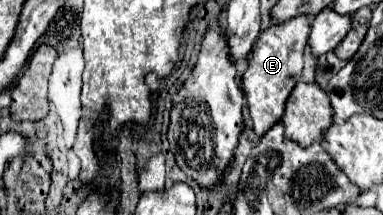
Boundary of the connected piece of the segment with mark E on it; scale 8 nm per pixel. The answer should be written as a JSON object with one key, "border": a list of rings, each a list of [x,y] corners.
{"border":[[[297,16],[297,18],[289,18],[283,24],[271,24],[255,42],[249,66],[241,78],[241,88],[247,100],[251,128],[259,136],[263,136],[283,116],[285,102],[293,86],[301,78],[307,36],[309,36],[309,16]]]}

